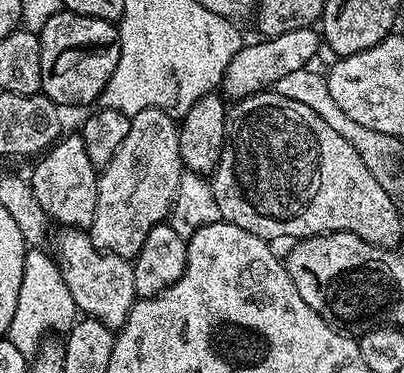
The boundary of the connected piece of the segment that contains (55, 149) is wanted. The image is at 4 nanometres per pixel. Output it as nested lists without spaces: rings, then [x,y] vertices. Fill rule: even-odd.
[[[82,135],[66,136],[34,161],[35,169],[29,175],[29,183],[33,194],[37,194],[37,202],[41,202],[41,210],[45,210],[56,225],[87,230],[93,222],[93,214],[97,214],[99,172],[93,162],[89,162],[89,154],[85,154]]]

